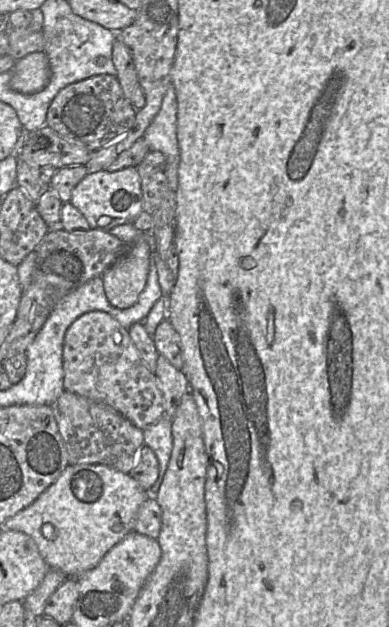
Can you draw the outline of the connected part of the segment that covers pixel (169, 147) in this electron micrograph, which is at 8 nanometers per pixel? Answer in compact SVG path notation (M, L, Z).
M172 84L163 97L158 113L141 138L145 139L150 151L160 151L166 157L167 166L164 174L170 190L176 192L180 153L177 140L177 99Z

